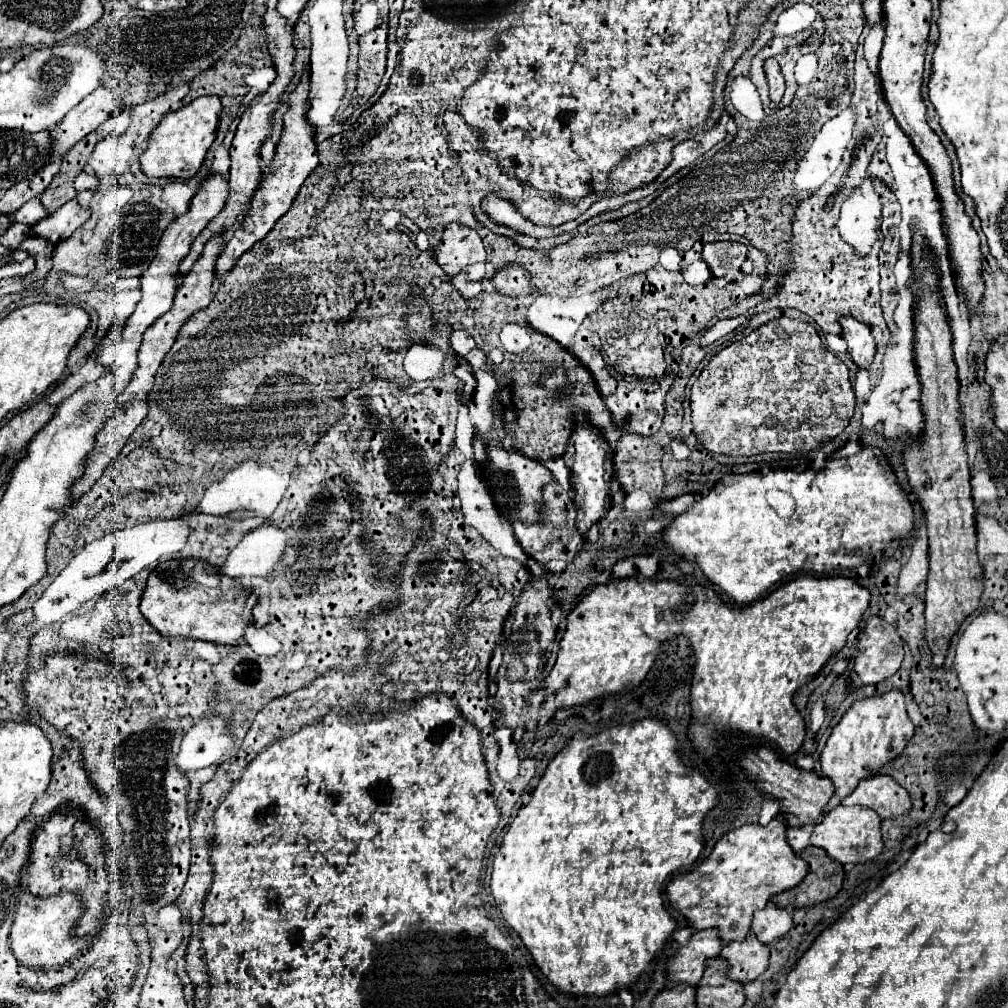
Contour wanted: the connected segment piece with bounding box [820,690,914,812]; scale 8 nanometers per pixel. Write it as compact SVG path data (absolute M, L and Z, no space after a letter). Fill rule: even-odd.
M890 690L886 694L856 700L846 710L842 720L834 726L820 754L822 772L824 776L832 778L836 788L824 812L830 812L834 806L838 806L842 798L846 798L862 778L874 776L888 760L896 758L904 750L912 734L914 724L906 714L906 694L902 690Z

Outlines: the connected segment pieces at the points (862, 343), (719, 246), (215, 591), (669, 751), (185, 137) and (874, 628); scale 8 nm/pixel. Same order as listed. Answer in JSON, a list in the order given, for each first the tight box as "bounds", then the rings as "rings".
[{"bounds":[840,318,876,368],"rings":[[[842,318],[840,324],[842,324],[844,340],[848,344],[850,358],[858,368],[868,368],[876,354],[876,344],[870,334],[870,328],[854,318]]]},{"bounds":[702,242,746,276],"rings":[[[712,242],[704,244],[702,260],[708,264],[714,276],[726,276],[728,272],[740,270],[746,260],[746,246],[738,242]]]},{"bounds":[140,558,248,646],"rings":[[[188,558],[174,560],[174,570],[168,570],[168,574],[156,570],[150,574],[140,600],[140,612],[162,636],[184,636],[234,646],[248,626],[240,618],[246,598],[242,596],[242,586],[232,578],[220,576],[202,560]]]},{"bounds":[490,718,718,996],"rings":[[[646,718],[628,726],[612,726],[602,730],[600,734],[576,734],[568,746],[556,754],[556,758],[548,764],[540,784],[530,796],[530,802],[522,806],[510,824],[500,850],[494,856],[494,868],[490,878],[492,896],[496,906],[502,912],[502,918],[518,932],[524,946],[530,950],[536,966],[542,974],[558,988],[562,994],[574,996],[608,996],[616,990],[630,988],[638,982],[638,978],[646,972],[648,964],[662,952],[668,936],[676,930],[676,920],[668,914],[664,906],[664,886],[686,870],[694,870],[696,860],[702,852],[702,820],[710,808],[718,802],[716,788],[696,770],[682,764],[676,752],[676,738],[666,724],[656,718]]]},{"bounds":[140,96,222,180],"rings":[[[200,96],[176,112],[164,116],[164,122],[154,128],[148,150],[140,156],[140,168],[154,178],[182,178],[190,180],[202,168],[204,156],[216,138],[222,104],[218,96]]]},{"bounds":[854,616,904,684],"rings":[[[870,616],[858,640],[854,670],[862,684],[878,684],[890,678],[902,664],[904,646],[896,628],[880,616]]]}]

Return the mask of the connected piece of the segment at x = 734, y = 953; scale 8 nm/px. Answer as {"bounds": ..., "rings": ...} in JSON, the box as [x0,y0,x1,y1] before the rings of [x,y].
{"bounds":[720,930,770,982],"rings":[[[750,930],[744,942],[728,942],[720,954],[724,960],[730,962],[728,976],[732,980],[748,982],[758,978],[768,968],[770,946],[756,940],[754,932]]]}

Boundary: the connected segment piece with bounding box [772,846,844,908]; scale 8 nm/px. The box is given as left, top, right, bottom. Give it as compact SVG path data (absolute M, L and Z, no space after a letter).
M808 846L802 852L798 852L800 858L804 858L810 866L810 872L806 878L796 886L782 894L776 894L772 902L782 908L802 908L802 906L814 906L818 902L834 898L842 890L844 882L844 868L840 862L832 860L824 848Z

